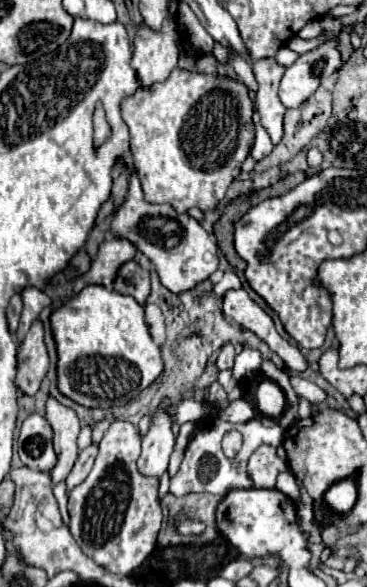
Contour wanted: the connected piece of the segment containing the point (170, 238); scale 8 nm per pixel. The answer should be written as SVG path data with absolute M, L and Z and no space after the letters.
M138 199L138 205L120 205L110 219L110 233L120 239L128 239L142 251L152 265L166 289L182 293L208 279L218 269L218 247L212 237L200 227L200 223L188 213L178 213L168 203L148 203Z

